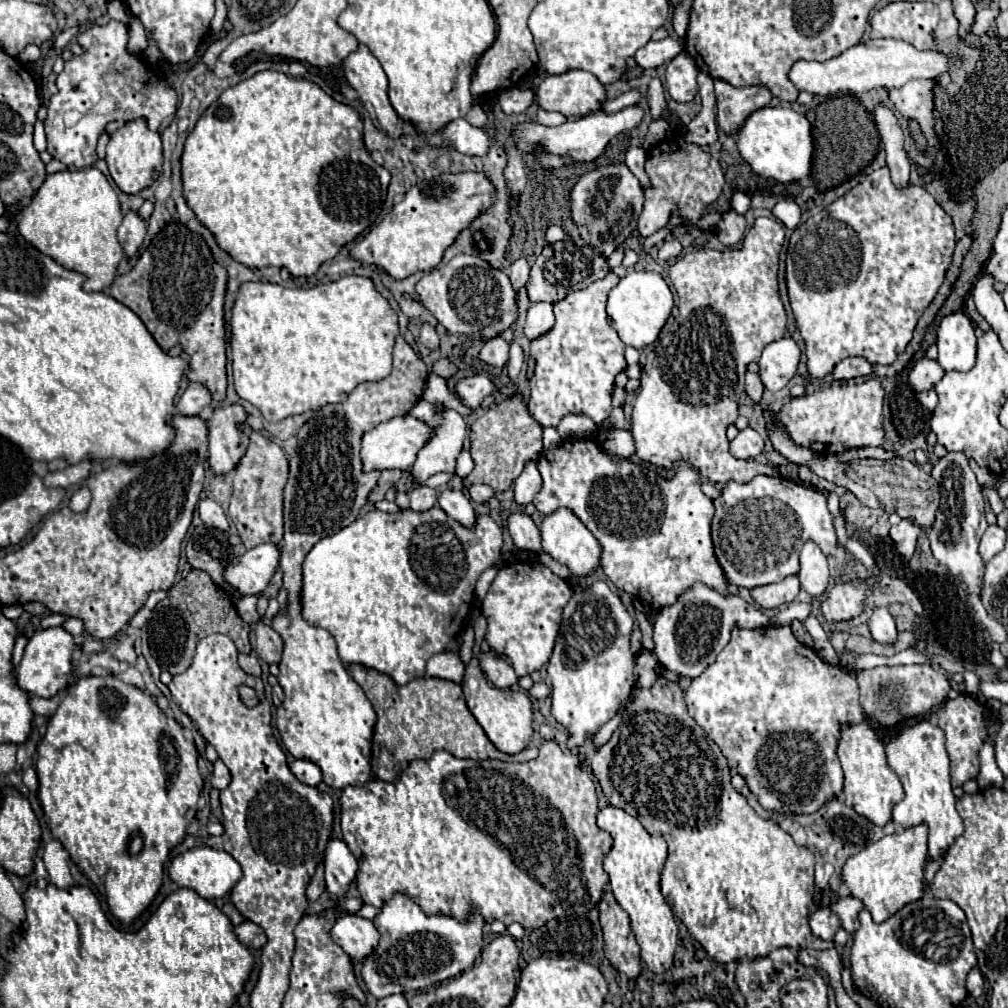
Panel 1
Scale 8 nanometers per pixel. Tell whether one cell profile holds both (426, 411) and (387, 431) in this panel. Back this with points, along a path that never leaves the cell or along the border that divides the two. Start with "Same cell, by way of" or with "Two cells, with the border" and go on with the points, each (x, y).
Two cells, with the border (410, 413), (414, 418), (421, 420), (432, 429), (430, 438), (428, 438), (424, 447), (419, 451), (416, 461), (410, 470)

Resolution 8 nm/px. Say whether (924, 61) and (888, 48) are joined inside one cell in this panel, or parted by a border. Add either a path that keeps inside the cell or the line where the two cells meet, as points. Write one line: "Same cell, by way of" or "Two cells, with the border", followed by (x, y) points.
Same cell, by way of (906, 56)

